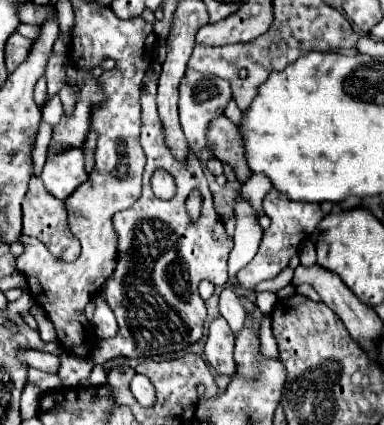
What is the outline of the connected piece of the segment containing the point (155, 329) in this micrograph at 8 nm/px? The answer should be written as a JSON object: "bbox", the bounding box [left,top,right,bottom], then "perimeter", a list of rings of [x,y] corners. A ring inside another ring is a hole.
{"bbox":[92,61,232,363],"perimeter":[[[154,61],[142,79],[142,135],[140,143],[146,153],[144,187],[134,207],[114,215],[114,231],[118,235],[118,263],[114,275],[106,279],[98,297],[106,299],[114,311],[120,331],[114,339],[98,341],[92,351],[94,363],[106,363],[110,359],[138,359],[160,357],[176,353],[196,343],[204,333],[206,307],[198,295],[198,283],[210,279],[216,285],[228,281],[228,253],[232,241],[224,233],[224,225],[216,213],[212,193],[208,189],[206,175],[200,159],[194,151],[188,151],[186,161],[174,159],[164,139],[162,119],[156,107],[156,83],[160,75],[160,63]],[[150,167],[166,167],[176,179],[176,195],[170,201],[156,199],[150,189]],[[192,189],[200,189],[204,197],[202,217],[198,223],[188,221],[184,201]]]}

